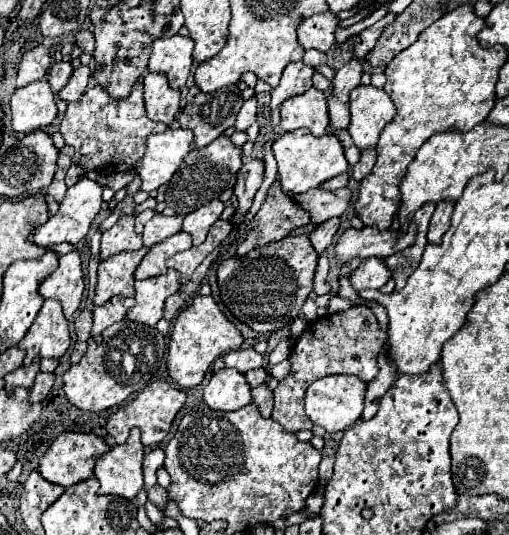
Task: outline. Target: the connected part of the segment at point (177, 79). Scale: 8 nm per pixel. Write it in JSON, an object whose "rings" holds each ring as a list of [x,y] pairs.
{"rings":[[[174,35],[156,39],[152,45],[148,71],[166,73],[170,87],[182,89],[186,85],[192,67],[192,47],[194,41],[190,37]]]}

